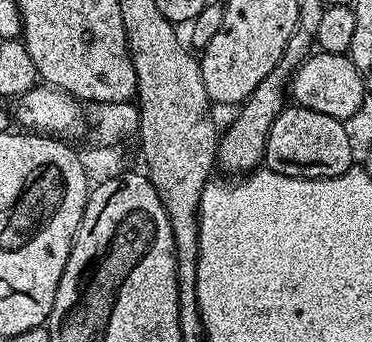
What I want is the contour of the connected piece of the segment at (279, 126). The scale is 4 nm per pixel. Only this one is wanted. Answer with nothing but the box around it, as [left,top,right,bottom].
[265,104,355,178]

